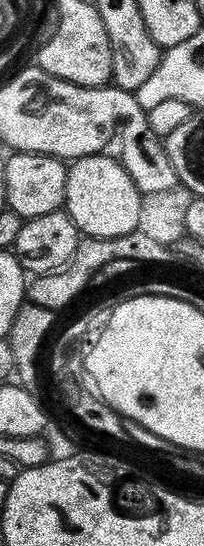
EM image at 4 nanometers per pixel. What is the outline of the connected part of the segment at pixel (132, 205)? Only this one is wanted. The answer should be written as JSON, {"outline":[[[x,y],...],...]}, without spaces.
{"outline":[[[108,153],[87,155],[68,167],[66,210],[85,236],[118,237],[137,230],[142,195],[119,162],[112,163]]]}

